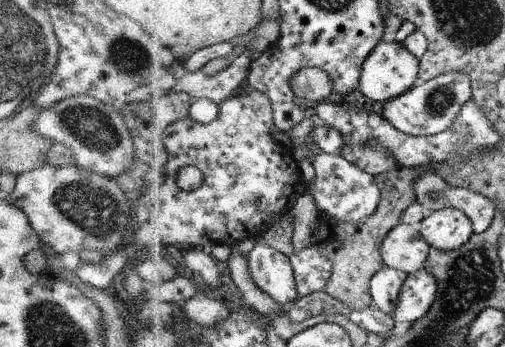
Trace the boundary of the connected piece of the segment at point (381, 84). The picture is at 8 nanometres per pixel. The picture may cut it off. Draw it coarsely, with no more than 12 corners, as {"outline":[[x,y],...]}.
{"outline":[[395,37],[368,57],[359,90],[378,106],[419,82],[420,58]]}

